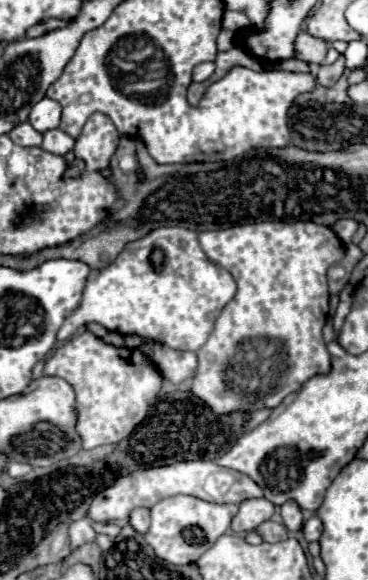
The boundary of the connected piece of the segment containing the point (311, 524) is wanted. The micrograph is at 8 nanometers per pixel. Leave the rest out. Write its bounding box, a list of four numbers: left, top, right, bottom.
[304,515,322,541]

